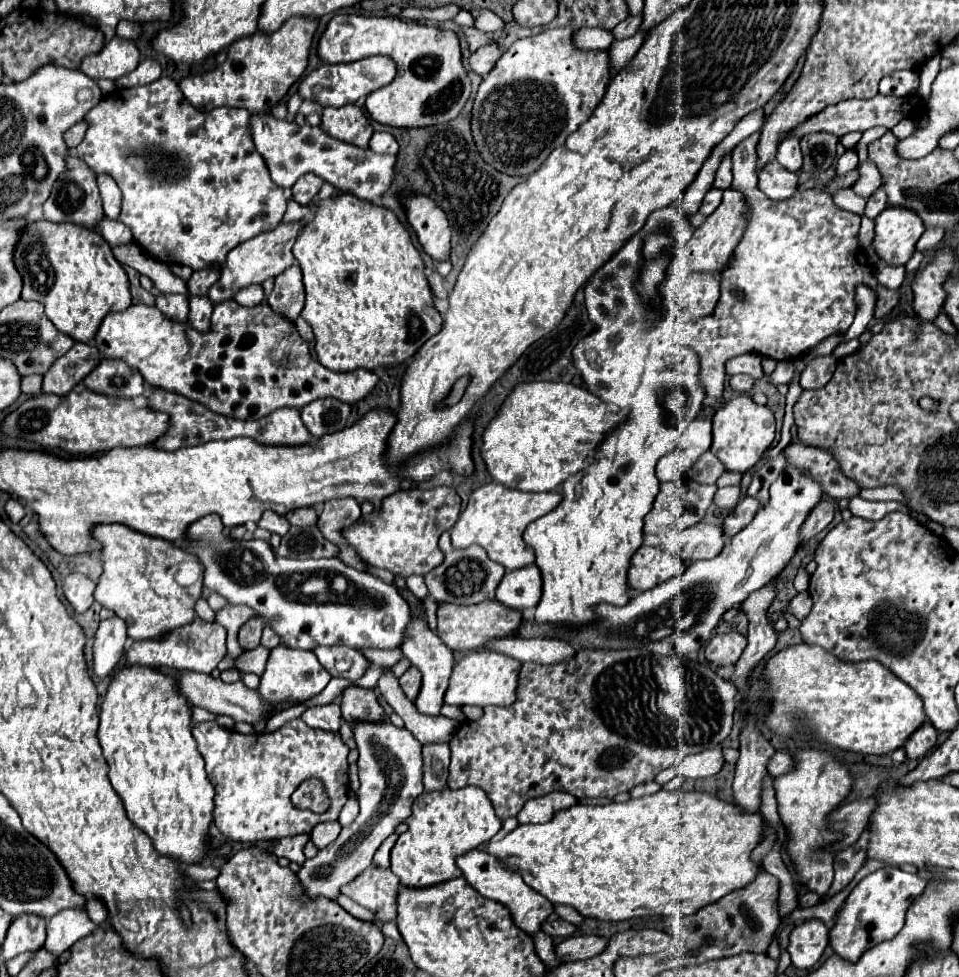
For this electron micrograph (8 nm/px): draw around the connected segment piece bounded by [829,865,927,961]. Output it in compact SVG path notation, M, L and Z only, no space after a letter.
M881 867L875 873L867 875L859 881L859 885L853 887L849 897L845 899L845 905L841 909L841 915L835 921L835 927L829 933L831 947L837 955L849 961L857 961L861 953L885 939L895 937L905 923L905 911L917 895L923 893L927 881L901 871L899 867Z

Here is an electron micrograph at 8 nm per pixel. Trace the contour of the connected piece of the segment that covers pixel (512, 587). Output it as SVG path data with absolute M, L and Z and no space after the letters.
M535 563L509 571L501 585L497 587L497 599L511 609L531 609L537 607L541 599L541 573Z

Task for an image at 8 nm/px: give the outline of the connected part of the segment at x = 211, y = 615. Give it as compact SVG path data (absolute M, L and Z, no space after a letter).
M199 597L199 601L195 603L195 613L197 613L197 617L207 619L207 621L213 621L215 619L215 611L207 605L207 599L205 597Z

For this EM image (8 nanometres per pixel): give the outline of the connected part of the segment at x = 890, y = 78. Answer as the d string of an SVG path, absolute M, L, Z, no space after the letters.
M893 71L881 79L879 93L907 95L909 91L917 91L917 87L919 87L919 73L917 71Z

